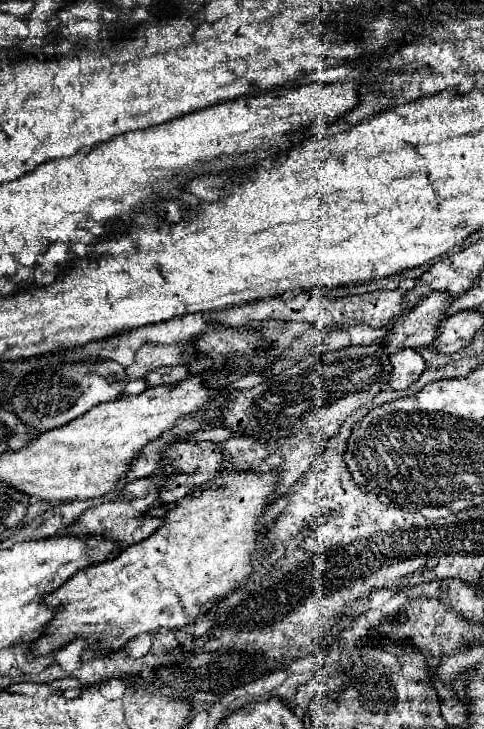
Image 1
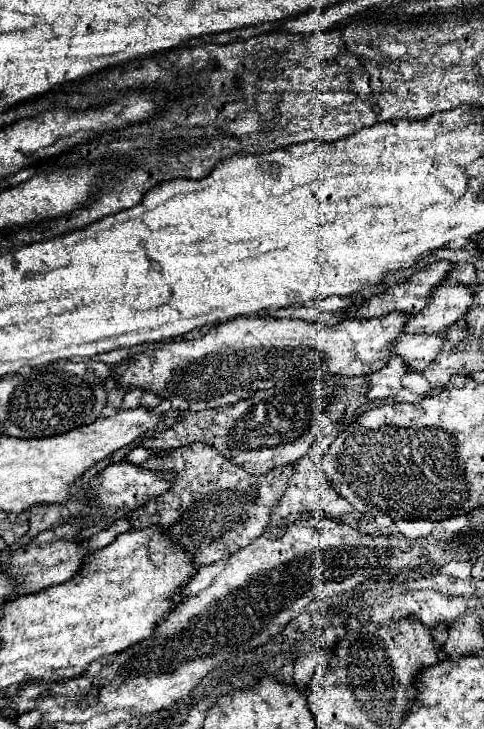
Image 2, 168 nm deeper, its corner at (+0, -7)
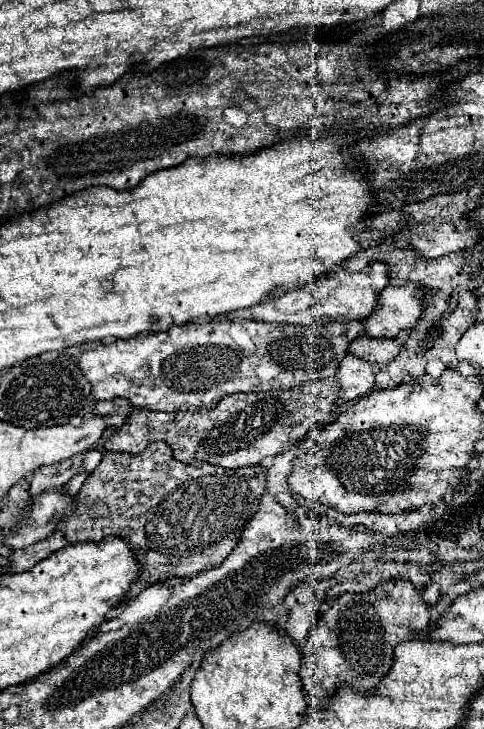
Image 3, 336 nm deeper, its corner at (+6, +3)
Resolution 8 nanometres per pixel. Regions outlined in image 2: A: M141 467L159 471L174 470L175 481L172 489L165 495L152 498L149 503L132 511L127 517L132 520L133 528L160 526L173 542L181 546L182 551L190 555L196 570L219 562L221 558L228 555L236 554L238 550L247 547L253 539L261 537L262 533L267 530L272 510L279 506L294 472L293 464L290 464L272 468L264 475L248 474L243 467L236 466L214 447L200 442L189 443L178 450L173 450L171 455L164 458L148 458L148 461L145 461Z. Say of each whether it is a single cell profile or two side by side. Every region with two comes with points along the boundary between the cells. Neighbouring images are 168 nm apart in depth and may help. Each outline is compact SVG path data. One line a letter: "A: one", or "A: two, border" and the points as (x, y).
A: one

